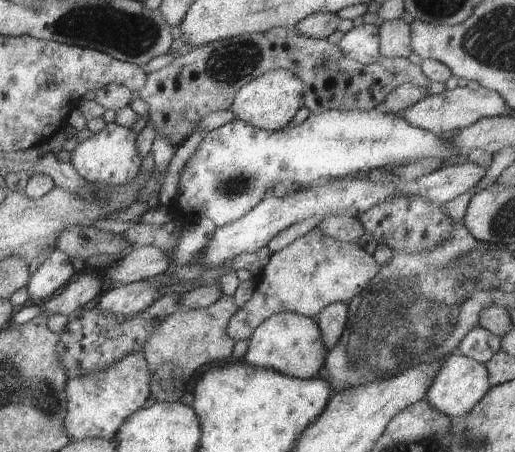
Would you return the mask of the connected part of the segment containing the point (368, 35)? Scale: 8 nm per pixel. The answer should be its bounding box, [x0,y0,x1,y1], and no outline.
[338,23,382,65]

